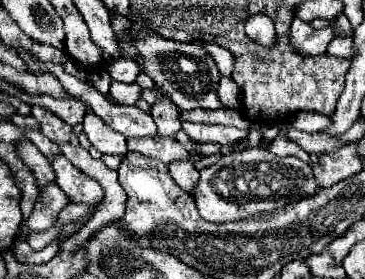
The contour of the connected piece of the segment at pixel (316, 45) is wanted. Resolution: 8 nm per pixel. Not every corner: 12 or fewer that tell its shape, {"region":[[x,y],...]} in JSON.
{"region":[[293,19],[291,45],[301,55],[323,55],[337,37],[333,25],[313,29]]}

